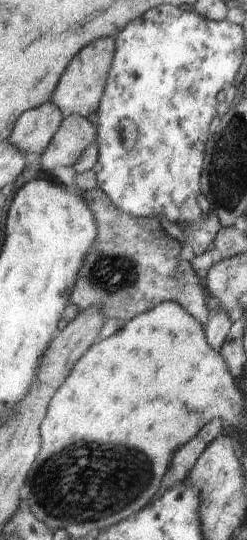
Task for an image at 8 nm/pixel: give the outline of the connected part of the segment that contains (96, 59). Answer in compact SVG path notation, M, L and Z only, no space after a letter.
M105 38L99 42L91 42L91 46L87 46L87 50L83 50L83 54L75 58L75 62L71 62L71 70L63 74L63 82L59 82L59 90L55 90L55 98L51 100L55 106L59 106L64 120L71 115L86 118L97 110L99 96L101 92L105 92L106 82L109 80L110 68L114 60L113 52L115 52L115 40Z

